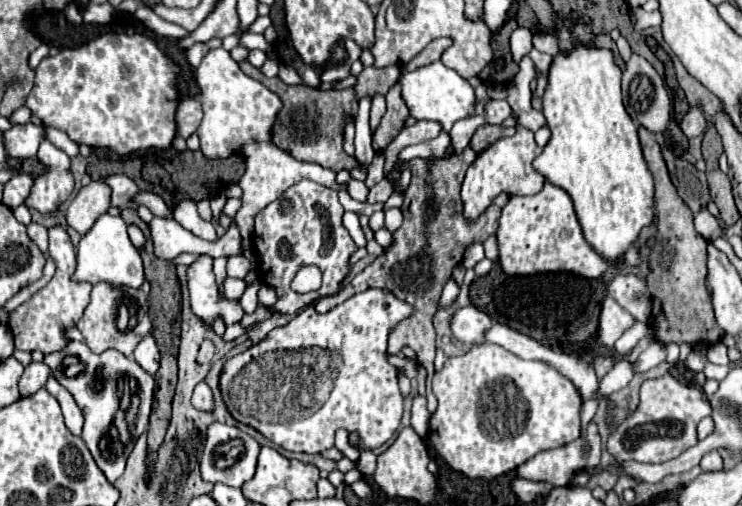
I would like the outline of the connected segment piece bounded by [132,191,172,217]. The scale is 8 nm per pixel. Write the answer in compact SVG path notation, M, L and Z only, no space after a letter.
M140 191L136 197L132 197L132 203L134 205L146 205L154 215L172 217L172 211L164 203L164 199L158 193L154 193L154 191Z

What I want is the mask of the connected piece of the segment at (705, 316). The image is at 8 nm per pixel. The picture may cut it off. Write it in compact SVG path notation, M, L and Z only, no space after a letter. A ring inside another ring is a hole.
M638 129L640 145L644 151L644 159L648 169L654 177L656 193L656 217L658 217L658 231L656 241L650 253L650 273L646 277L648 289L652 293L652 301L660 301L658 315L650 317L650 327L654 327L656 341L668 343L688 343L690 347L710 347L716 345L724 331L714 321L714 311L710 303L710 293L706 289L706 239L696 233L692 223L692 211L686 203L678 197L668 173L666 163L660 153L660 145L656 143L654 135L646 129Z

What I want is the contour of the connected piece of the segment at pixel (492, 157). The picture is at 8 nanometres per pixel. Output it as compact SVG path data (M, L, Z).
M518 127L516 135L502 137L494 145L490 145L486 151L478 155L478 159L470 165L466 179L462 183L462 201L464 201L464 215L468 219L478 217L490 201L506 191L510 195L532 195L542 189L544 177L532 167L532 161L542 153L542 149L534 141L534 133L528 129Z

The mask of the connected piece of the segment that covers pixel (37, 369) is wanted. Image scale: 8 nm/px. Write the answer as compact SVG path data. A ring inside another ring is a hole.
M30 363L24 369L24 373L20 377L20 383L18 383L20 395L22 397L28 397L28 395L36 393L38 389L44 387L44 383L46 383L48 377L50 377L50 369L46 369L44 363Z

